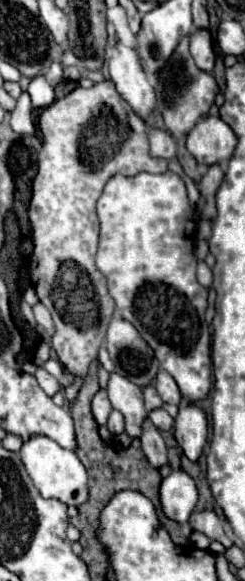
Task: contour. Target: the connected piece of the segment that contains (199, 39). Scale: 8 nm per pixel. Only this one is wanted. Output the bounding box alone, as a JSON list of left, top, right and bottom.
[189,29,215,73]

